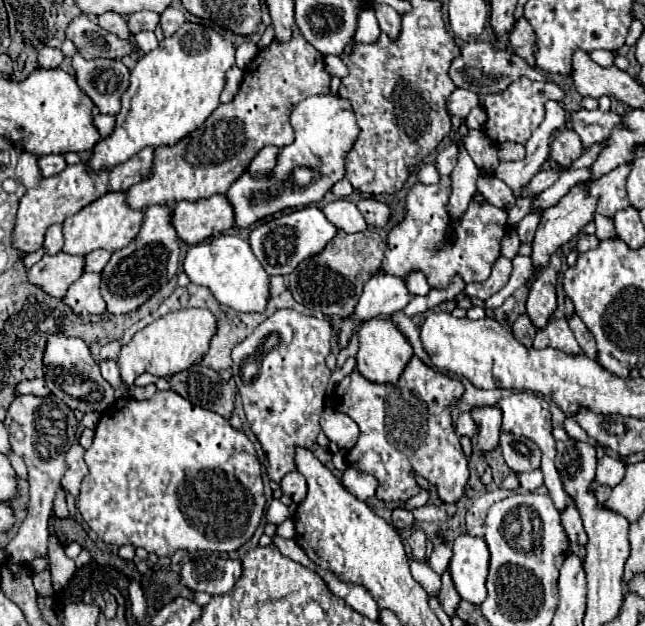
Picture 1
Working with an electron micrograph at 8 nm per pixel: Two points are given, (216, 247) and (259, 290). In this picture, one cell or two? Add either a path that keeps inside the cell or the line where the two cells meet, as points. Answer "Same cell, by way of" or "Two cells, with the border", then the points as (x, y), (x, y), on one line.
Same cell, by way of (259, 285)

